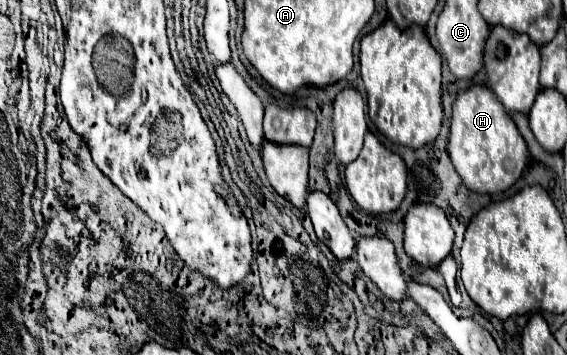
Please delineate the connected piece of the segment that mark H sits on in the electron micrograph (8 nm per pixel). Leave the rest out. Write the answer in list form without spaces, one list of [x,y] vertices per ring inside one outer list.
[[[472,85],[458,93],[452,105],[448,155],[462,183],[476,193],[506,191],[516,183],[530,159],[528,147],[512,117],[502,109],[496,95],[486,85]]]

